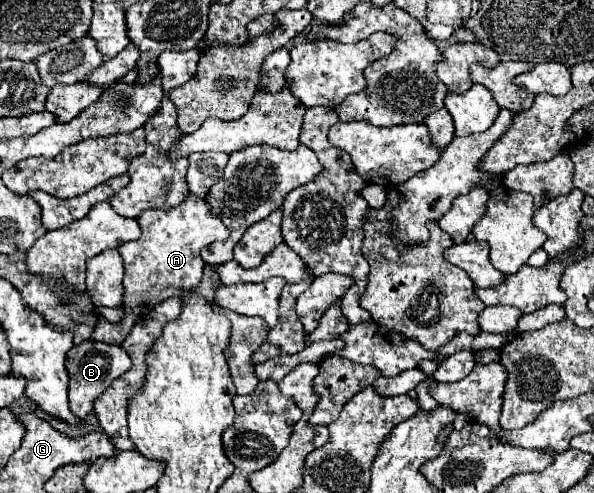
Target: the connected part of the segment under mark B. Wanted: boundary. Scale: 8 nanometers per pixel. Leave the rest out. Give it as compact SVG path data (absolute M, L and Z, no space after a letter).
M82 342L80 346L74 346L66 356L66 370L70 374L70 410L76 418L84 420L94 410L94 400L116 380L116 376L122 376L132 366L132 360L128 352L124 352L122 346L116 344L104 344L104 342Z

